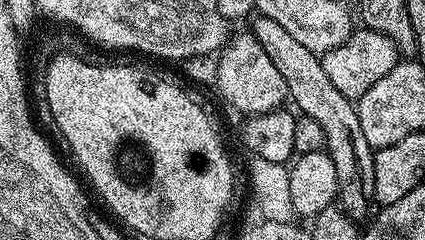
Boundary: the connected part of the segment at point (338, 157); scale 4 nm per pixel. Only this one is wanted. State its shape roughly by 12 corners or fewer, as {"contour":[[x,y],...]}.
{"contour":[[277,20],[257,36],[302,117],[321,124],[338,205],[366,219],[375,150],[356,103],[333,88],[322,57]]}

